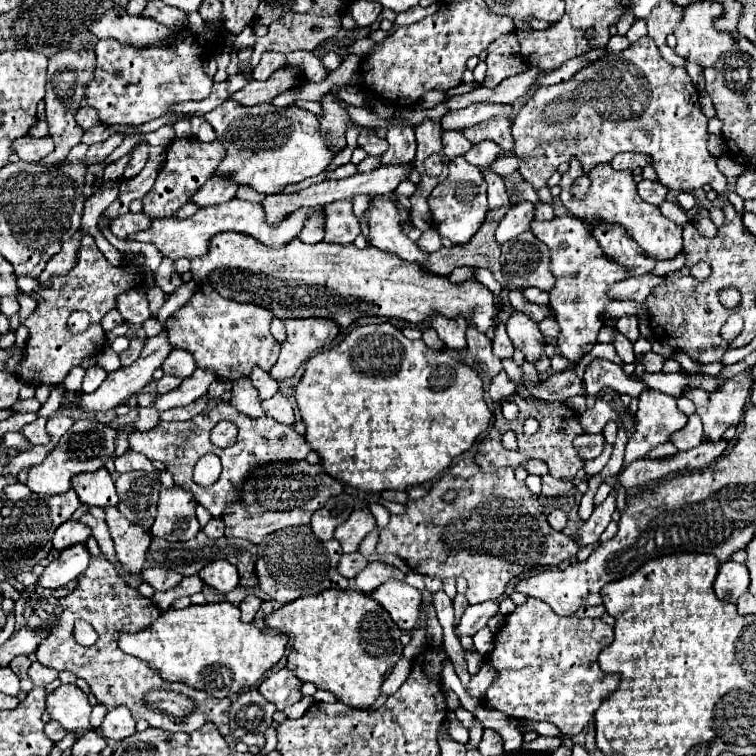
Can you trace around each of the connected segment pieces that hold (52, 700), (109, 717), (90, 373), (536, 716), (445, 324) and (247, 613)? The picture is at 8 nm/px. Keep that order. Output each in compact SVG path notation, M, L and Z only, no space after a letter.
M60 685L48 693L46 711L66 731L90 731L90 703L76 685Z
M116 707L110 713L106 713L100 733L104 739L112 739L112 741L122 741L122 739L134 735L136 727L134 727L134 719L132 719L130 711L126 707Z
M98 365L86 369L86 375L84 375L84 383L82 383L82 393L94 393L102 381L106 379L106 371Z
M528 597L524 605L518 605L514 613L506 617L504 627L494 637L494 651L490 653L488 663L492 663L498 669L498 679L486 691L486 707L498 709L514 719L548 721L556 725L566 737L578 735L588 725L588 721L600 707L602 699L618 687L618 677L606 677L598 667L598 653L606 645L610 645L612 639L612 627L606 625L602 619L576 615L562 617L556 615L548 603Z
M434 315L430 319L430 323L446 347L450 347L450 349L466 347L466 321L462 317L446 319L442 315Z
M248 595L242 603L240 603L240 611L242 611L242 621L244 623L252 623L256 611L260 609L262 605L262 599L258 599L256 595Z

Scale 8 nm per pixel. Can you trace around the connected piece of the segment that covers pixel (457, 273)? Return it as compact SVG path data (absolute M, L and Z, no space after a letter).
M460 267L460 269L454 269L448 277L450 277L452 283L470 281L470 279L474 279L474 267Z

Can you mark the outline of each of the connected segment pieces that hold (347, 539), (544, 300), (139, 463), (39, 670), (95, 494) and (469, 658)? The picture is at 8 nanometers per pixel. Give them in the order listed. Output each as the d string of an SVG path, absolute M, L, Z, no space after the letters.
M358 509L350 515L350 519L346 519L346 523L336 527L334 539L340 541L344 553L354 553L358 551L362 539L374 529L374 525L376 525L374 515L368 509Z
M524 289L522 291L524 297L530 301L530 303L536 303L536 305L548 305L548 293L546 291L538 291L538 289Z
M126 451L124 455L120 457L114 457L114 465L116 465L116 471L118 473L126 473L126 471L132 471L132 469L142 469L142 471L154 471L154 465L150 459L146 459L146 455L142 453L132 453L132 451Z
M36 661L36 663L32 663L30 669L28 669L28 677L30 677L30 681L32 681L34 685L46 687L48 683L52 683L52 681L58 677L58 671L48 669L48 667L44 667L44 665L40 665L40 663Z
M100 467L94 473L74 475L72 489L76 491L78 499L86 505L96 505L96 507L118 505L118 493L106 467Z
M466 653L466 663L468 663L470 675L476 675L484 663L484 657L480 653Z

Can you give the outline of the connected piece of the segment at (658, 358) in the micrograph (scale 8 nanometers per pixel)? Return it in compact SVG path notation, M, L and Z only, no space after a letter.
M648 351L648 353L644 353L644 355L640 357L640 363L644 365L646 371L660 371L662 365L664 365L664 361L666 361L666 359L664 359L662 355L654 353L654 351Z

